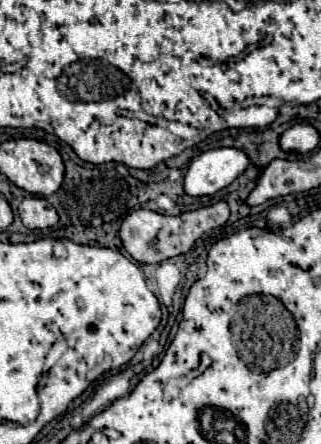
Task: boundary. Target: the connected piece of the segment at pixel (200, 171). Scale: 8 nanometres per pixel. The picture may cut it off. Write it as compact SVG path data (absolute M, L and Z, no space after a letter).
M217 148L207 150L191 160L185 174L185 194L189 196L213 196L221 188L229 186L243 170L249 160L241 150Z

